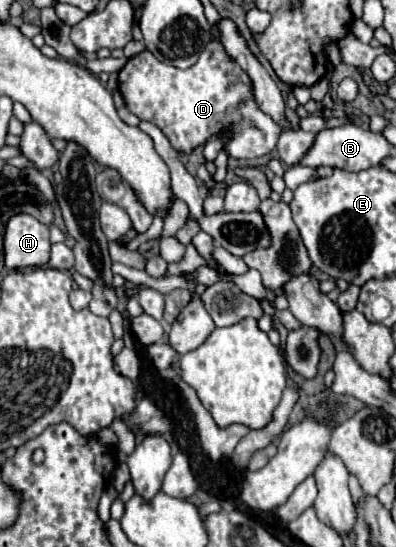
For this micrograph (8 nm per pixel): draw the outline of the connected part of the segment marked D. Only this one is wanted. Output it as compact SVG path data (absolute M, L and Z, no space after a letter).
M210 40L200 60L186 70L162 64L144 50L132 56L118 72L118 90L132 114L156 124L170 138L172 146L184 154L190 154L212 136L228 136L222 150L230 158L252 160L270 154L282 132L282 128L254 104L250 78L228 58L218 40Z

